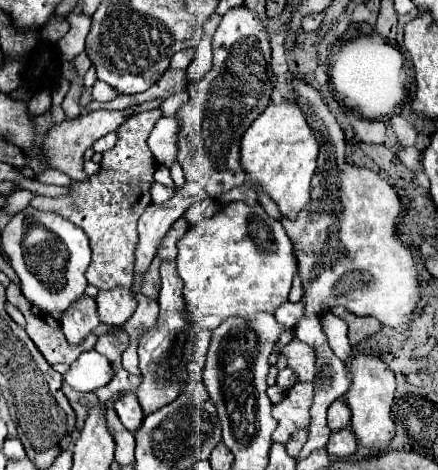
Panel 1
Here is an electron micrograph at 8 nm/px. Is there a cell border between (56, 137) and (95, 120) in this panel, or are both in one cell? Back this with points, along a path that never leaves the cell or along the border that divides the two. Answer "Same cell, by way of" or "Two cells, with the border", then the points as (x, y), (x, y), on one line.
Same cell, by way of (78, 129)

